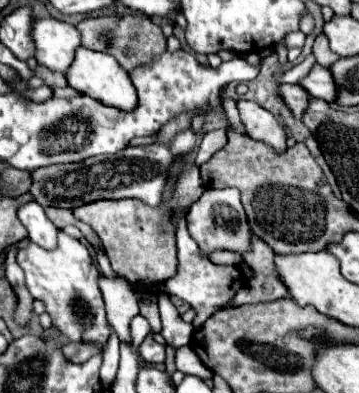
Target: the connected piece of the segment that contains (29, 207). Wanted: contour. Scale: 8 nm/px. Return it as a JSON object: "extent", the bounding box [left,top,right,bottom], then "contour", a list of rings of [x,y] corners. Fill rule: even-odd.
{"extent":[18,201,60,249],"contour":[[[36,201],[26,203],[18,209],[18,217],[22,225],[28,229],[28,237],[32,243],[44,247],[44,249],[54,249],[56,247],[56,233],[60,231],[44,213],[42,205],[36,205]]]}

